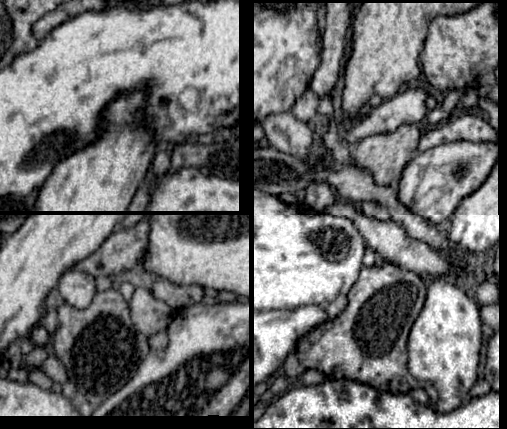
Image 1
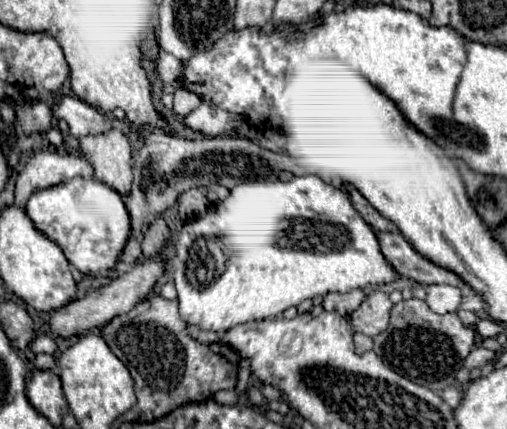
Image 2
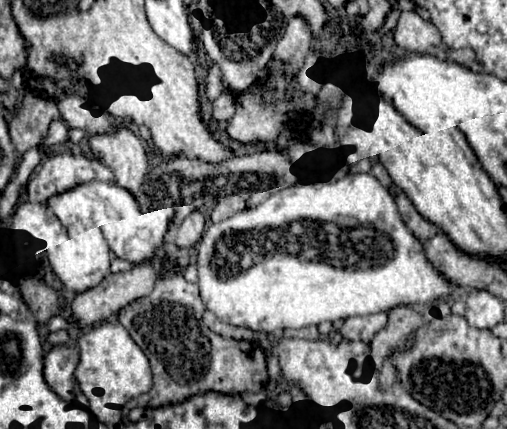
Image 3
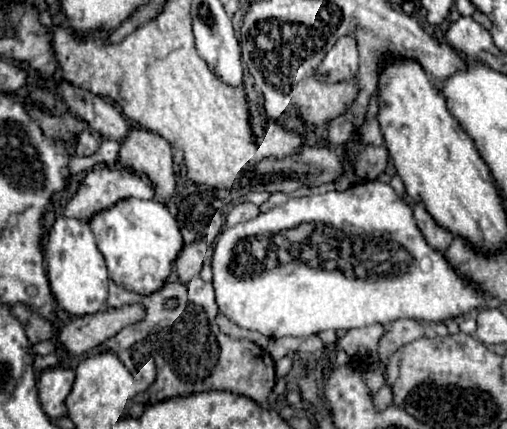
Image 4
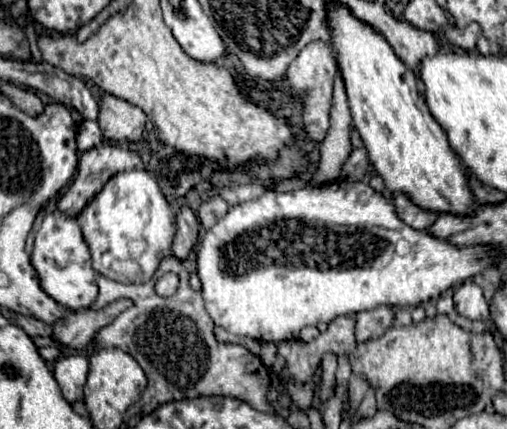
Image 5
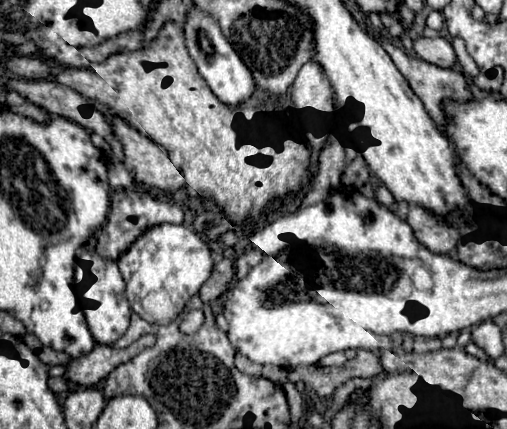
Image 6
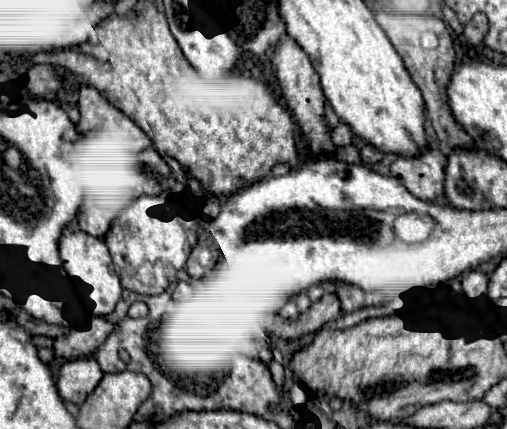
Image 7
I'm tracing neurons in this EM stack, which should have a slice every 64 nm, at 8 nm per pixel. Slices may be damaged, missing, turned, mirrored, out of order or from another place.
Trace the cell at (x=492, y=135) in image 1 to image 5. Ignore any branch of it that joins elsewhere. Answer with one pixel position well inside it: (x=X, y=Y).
(x=95, y=168)

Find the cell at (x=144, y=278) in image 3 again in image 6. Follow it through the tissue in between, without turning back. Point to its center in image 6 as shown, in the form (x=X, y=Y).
(x=89, y=371)

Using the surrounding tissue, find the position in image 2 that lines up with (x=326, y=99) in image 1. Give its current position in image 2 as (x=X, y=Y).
(x=161, y=102)

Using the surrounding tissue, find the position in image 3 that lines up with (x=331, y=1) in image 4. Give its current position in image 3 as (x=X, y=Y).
(x=274, y=5)

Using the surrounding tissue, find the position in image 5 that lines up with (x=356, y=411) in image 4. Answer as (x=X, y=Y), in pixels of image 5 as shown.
(x=353, y=410)

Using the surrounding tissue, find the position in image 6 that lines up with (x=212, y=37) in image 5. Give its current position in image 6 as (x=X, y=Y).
(x=233, y=67)

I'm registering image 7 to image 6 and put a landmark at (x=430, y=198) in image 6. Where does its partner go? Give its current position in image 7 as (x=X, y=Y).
(x=410, y=154)

